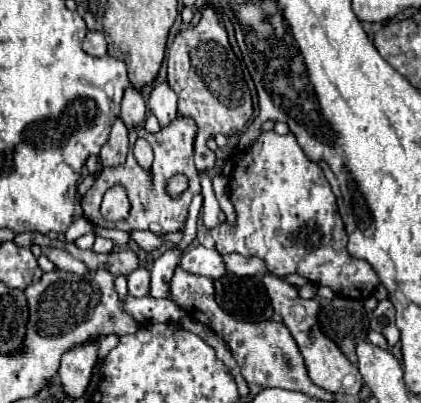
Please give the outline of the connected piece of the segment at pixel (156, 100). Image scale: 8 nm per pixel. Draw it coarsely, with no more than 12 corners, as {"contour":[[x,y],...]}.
{"contour":[[155,83],[149,109],[161,127],[177,117],[177,93]]}

